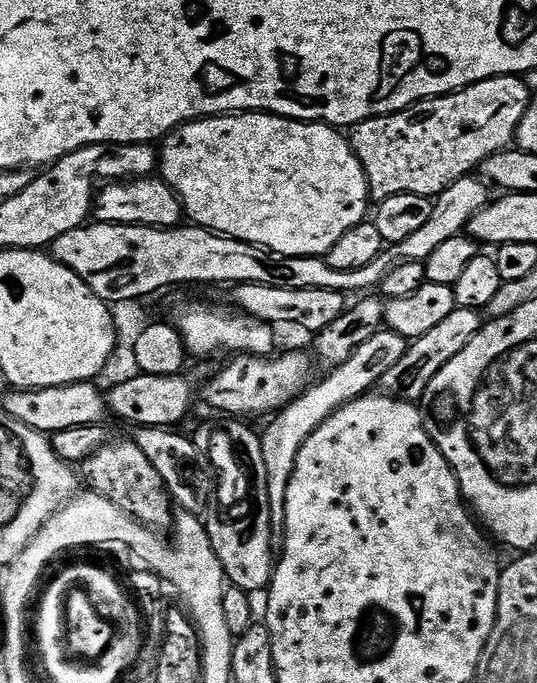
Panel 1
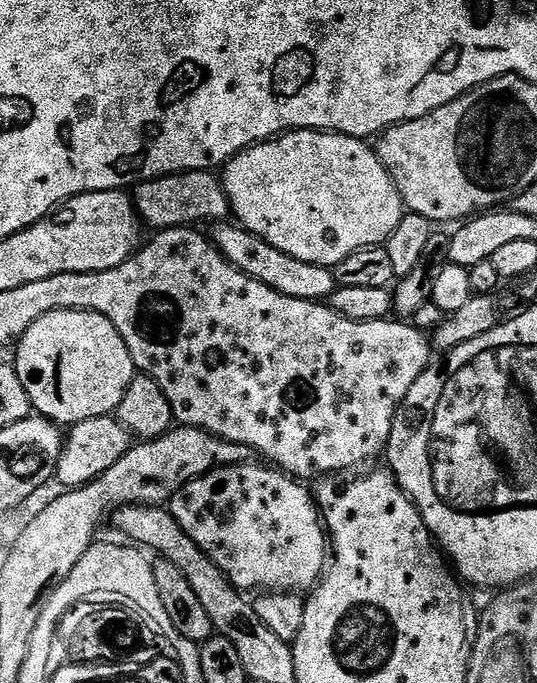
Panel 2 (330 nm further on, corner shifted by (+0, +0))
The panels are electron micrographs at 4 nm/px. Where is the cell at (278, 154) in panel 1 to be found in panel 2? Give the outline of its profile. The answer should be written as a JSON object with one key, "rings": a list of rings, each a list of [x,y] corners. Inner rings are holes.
{"rings":[[[297,128],[277,134],[270,140],[261,140],[258,144],[251,144],[250,147],[243,148],[222,169],[222,183],[224,193],[228,195],[231,215],[238,221],[240,227],[252,232],[258,238],[270,242],[270,246],[282,250],[282,254],[290,254],[290,258],[298,258],[298,262],[314,262],[323,268],[335,269],[336,264],[342,262],[342,258],[350,258],[350,254],[354,254],[358,250],[387,244],[390,234],[394,234],[398,222],[406,215],[406,209],[390,174],[382,166],[379,156],[369,145],[367,148],[364,144],[367,143],[359,136],[342,136],[339,132],[322,132],[314,128]]]}

